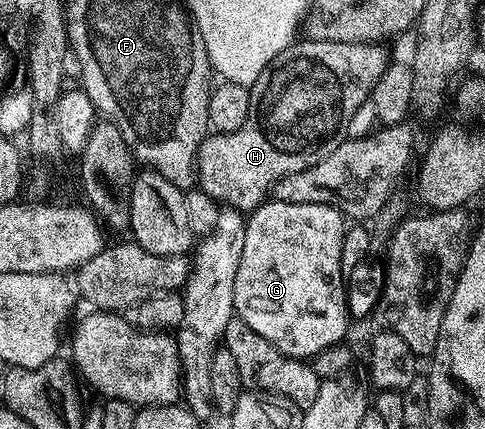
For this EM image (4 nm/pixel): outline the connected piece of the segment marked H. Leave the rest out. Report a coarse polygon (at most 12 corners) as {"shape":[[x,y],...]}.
{"shape":[[380,44],[284,49],[239,131],[206,136],[200,192],[252,213],[346,141]]}

